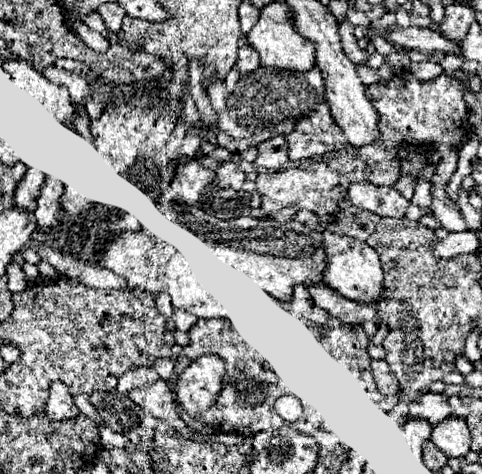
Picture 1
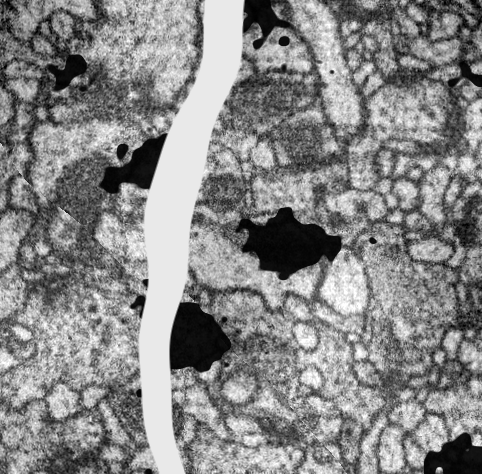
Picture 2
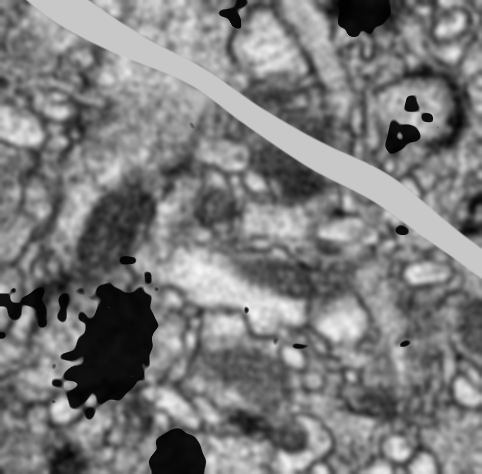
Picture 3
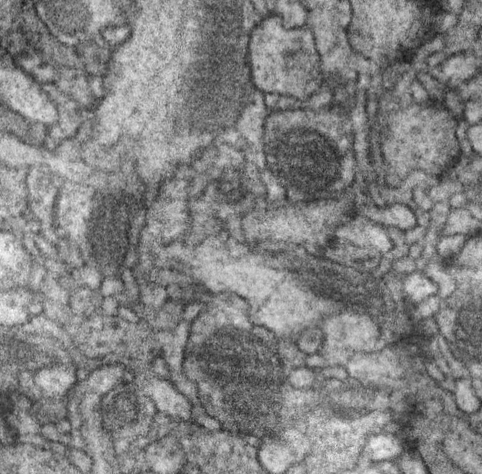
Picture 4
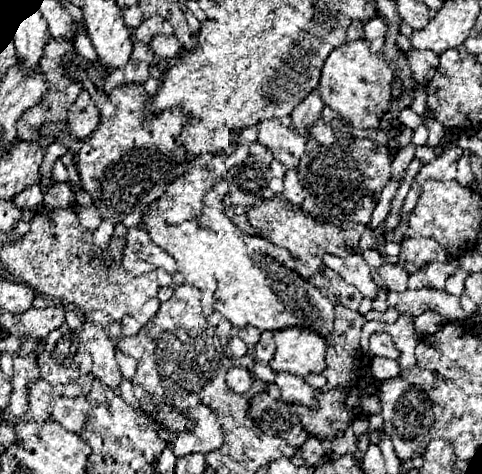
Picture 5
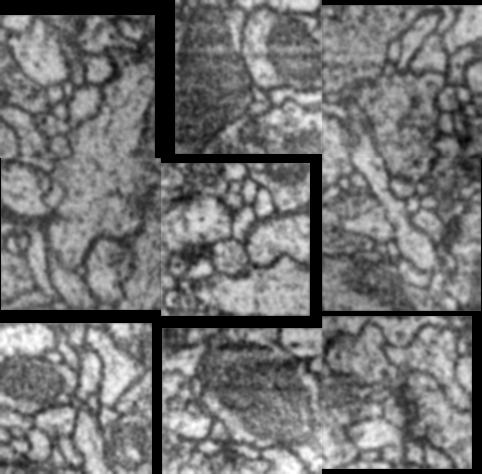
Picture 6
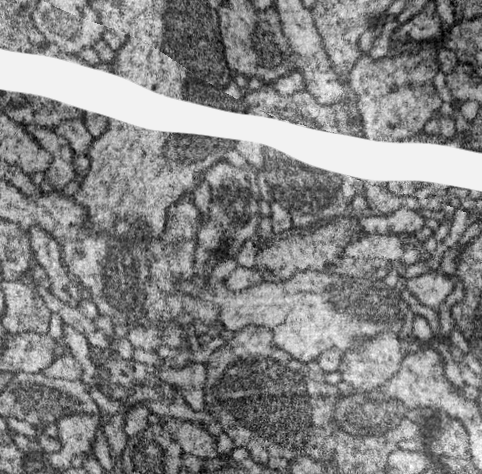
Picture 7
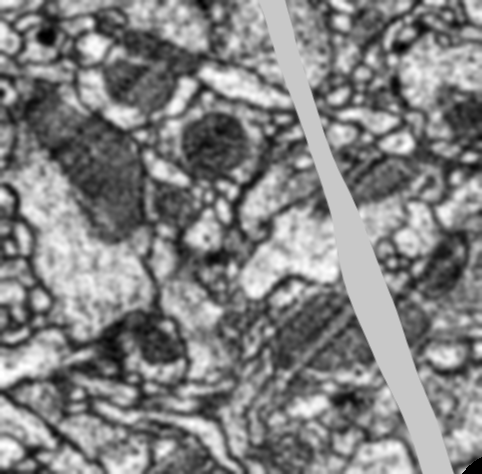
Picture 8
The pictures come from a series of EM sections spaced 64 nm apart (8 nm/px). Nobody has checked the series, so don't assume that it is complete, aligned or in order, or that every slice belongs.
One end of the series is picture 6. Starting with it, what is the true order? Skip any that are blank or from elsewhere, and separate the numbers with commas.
6, 8, 7, 4, 5, 3, 2, 1

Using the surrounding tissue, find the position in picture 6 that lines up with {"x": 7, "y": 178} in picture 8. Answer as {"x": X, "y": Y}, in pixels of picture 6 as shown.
{"x": 112, "y": 53}

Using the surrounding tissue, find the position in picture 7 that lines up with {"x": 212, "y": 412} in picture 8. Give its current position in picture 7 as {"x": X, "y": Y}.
{"x": 123, "y": 379}

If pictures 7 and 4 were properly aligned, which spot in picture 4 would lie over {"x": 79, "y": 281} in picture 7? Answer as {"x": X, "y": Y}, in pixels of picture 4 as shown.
{"x": 69, "y": 237}

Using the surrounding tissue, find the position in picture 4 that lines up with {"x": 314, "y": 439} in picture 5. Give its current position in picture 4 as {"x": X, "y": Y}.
{"x": 398, "y": 400}

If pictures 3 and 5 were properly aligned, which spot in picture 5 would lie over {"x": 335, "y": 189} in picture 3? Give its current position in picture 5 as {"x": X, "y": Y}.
{"x": 360, "y": 227}

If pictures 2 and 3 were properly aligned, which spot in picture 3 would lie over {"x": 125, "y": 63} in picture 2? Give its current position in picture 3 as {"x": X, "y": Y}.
{"x": 148, "y": 85}

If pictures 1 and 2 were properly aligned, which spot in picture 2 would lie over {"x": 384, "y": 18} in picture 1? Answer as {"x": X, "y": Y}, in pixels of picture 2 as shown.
{"x": 379, "y": 20}

